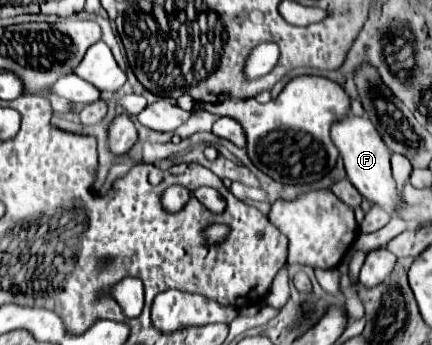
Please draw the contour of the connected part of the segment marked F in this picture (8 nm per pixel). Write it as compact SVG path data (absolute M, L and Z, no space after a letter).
M347 113L341 121L335 121L335 125L331 127L331 139L343 157L347 179L353 183L353 187L365 199L377 203L381 209L387 207L387 211L395 217L397 215L395 205L399 205L399 193L395 189L391 165L389 165L391 151L379 137L375 125L371 125L371 121L367 121L367 117L357 117L353 113Z

